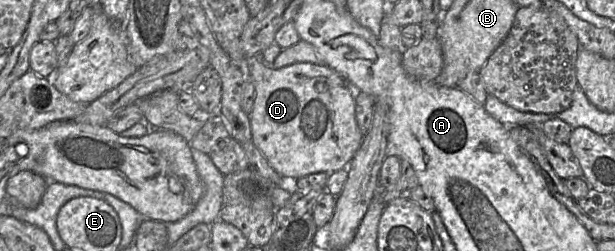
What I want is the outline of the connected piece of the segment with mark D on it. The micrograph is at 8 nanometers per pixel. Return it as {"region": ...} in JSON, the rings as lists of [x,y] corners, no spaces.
{"region":[[[262,54],[250,56],[246,62],[256,91],[254,107],[249,115],[252,142],[270,166],[281,177],[295,179],[312,173],[329,175],[346,169],[363,138],[355,118],[355,92],[357,90],[339,73],[324,64],[299,62],[274,69],[262,61]]]}

